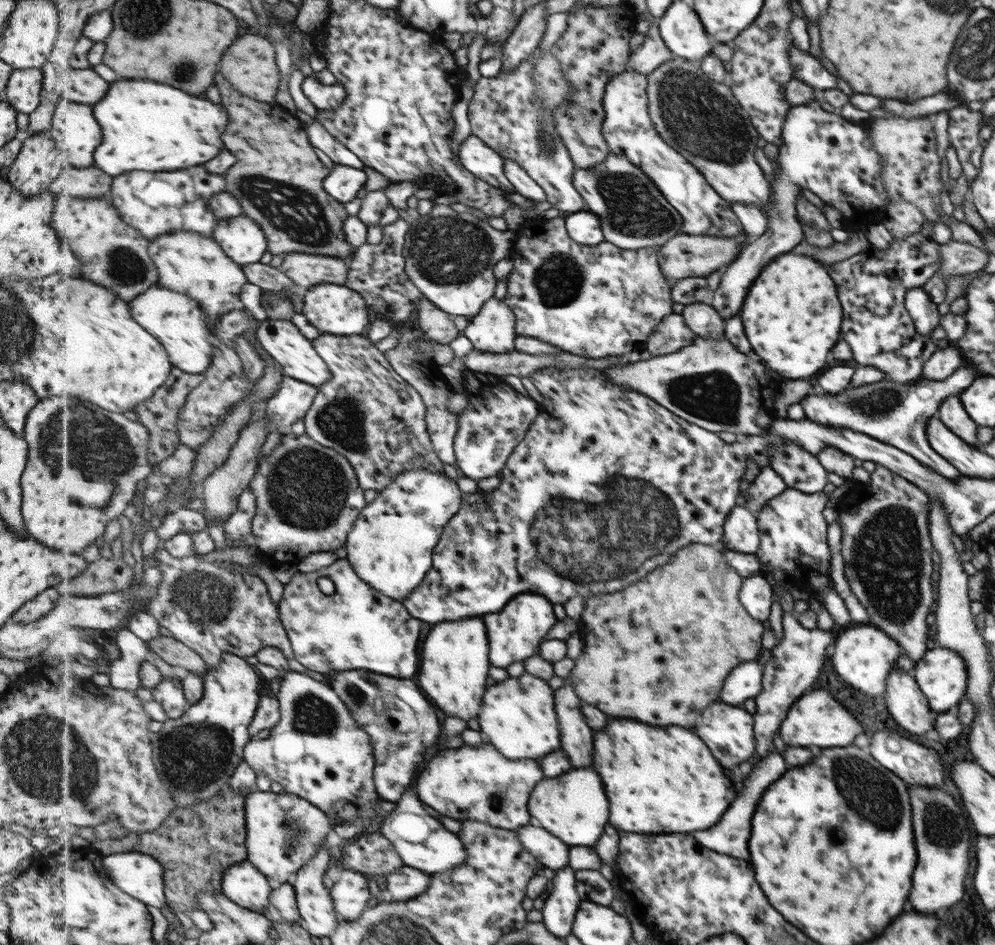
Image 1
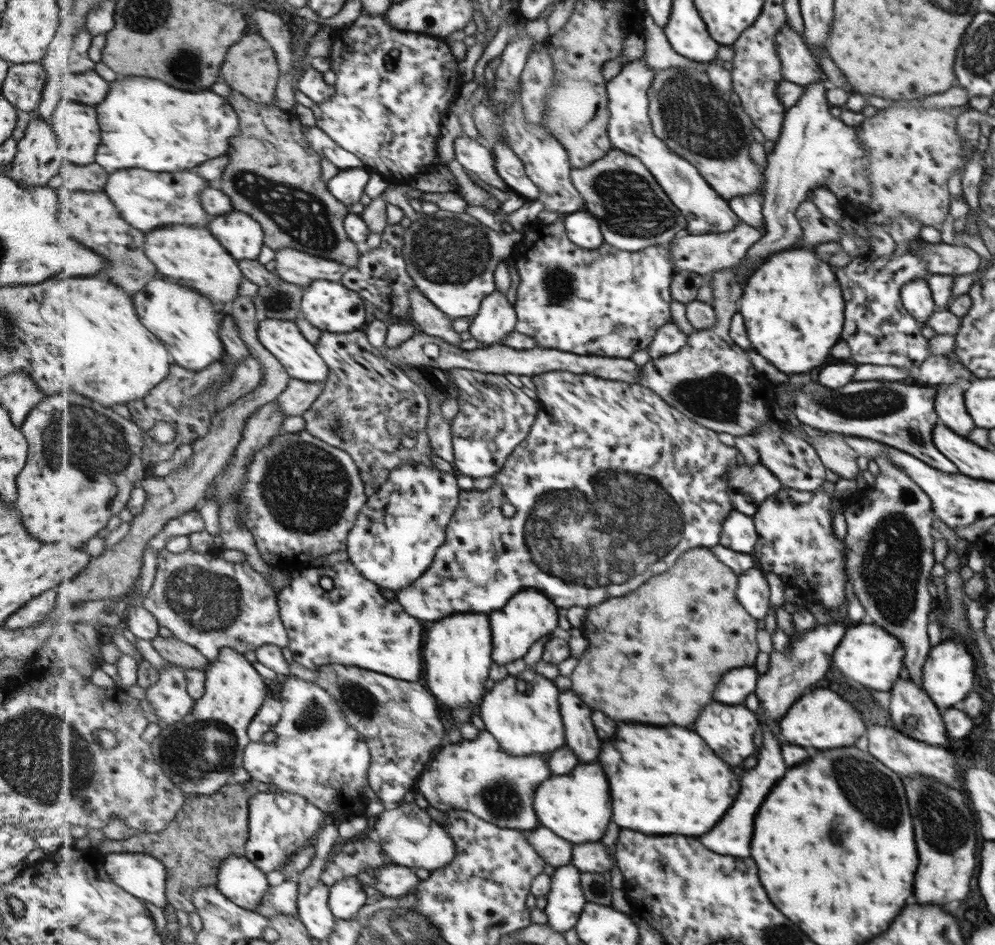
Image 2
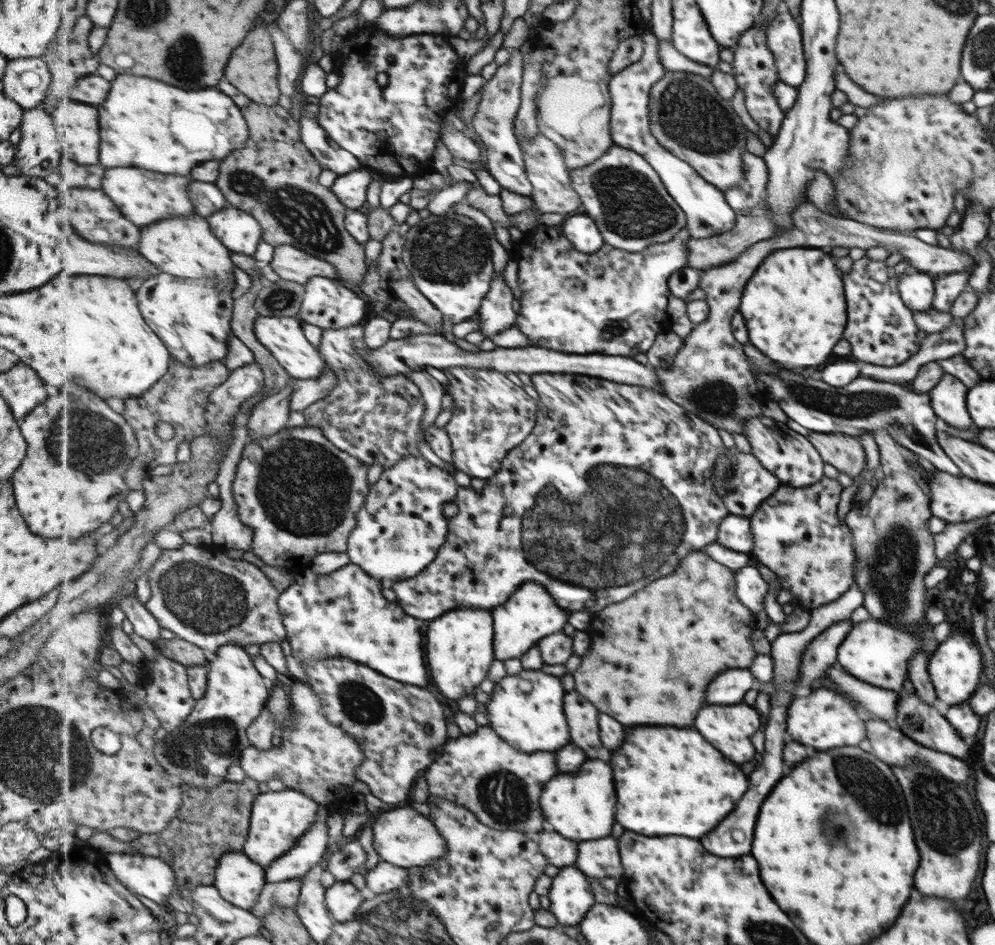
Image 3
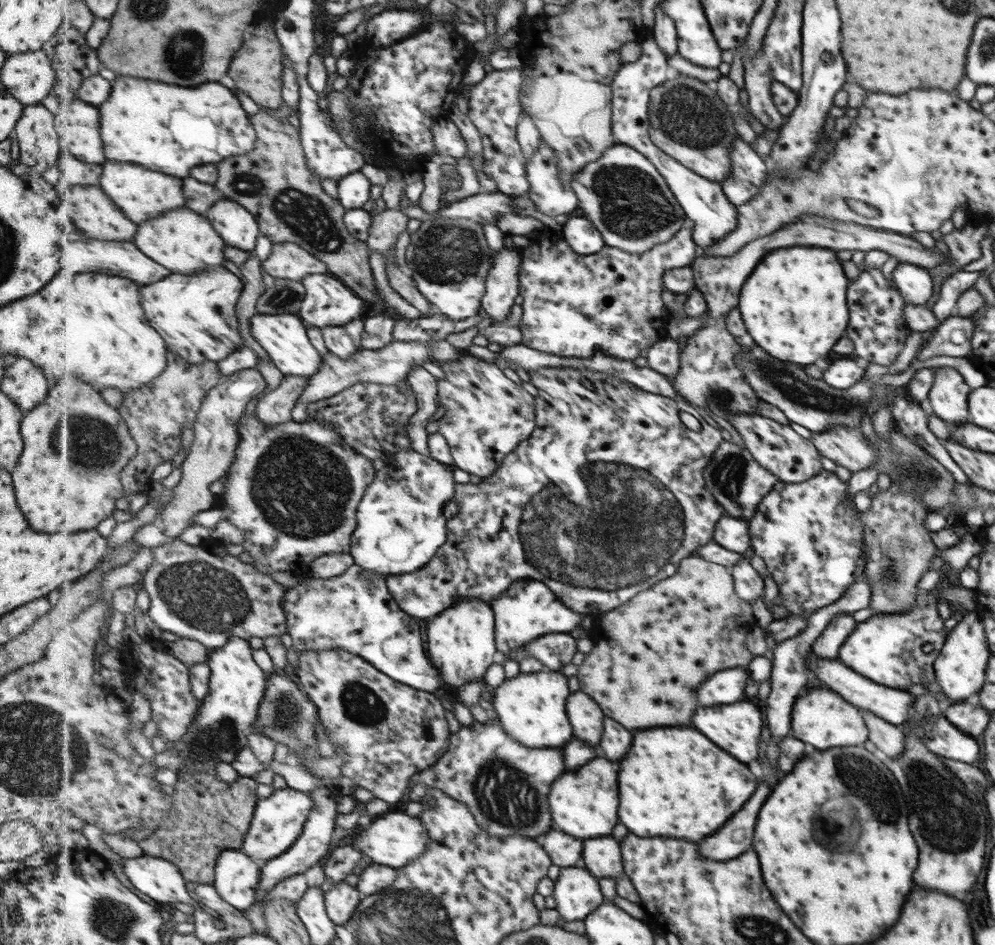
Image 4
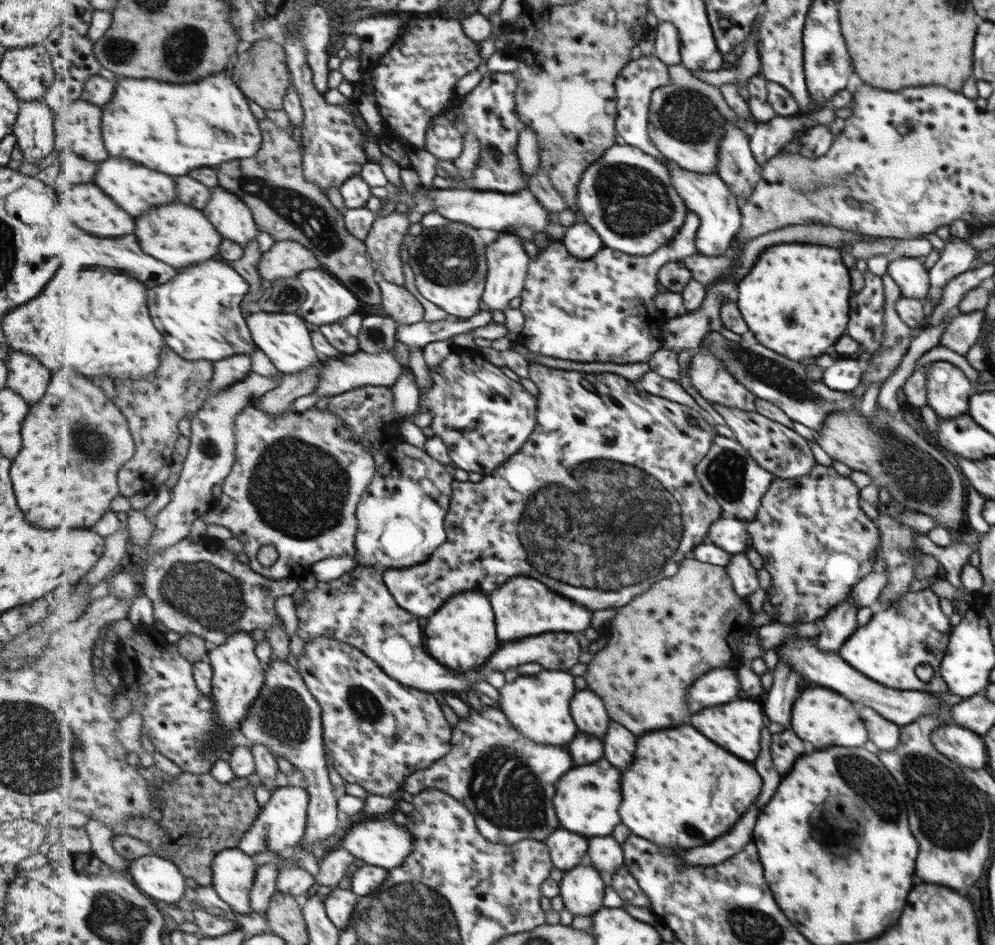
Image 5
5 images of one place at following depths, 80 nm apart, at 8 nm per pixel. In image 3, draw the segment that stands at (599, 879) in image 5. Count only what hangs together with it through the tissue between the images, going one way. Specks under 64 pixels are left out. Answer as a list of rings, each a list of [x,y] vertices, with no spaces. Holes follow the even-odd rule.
[[[576,865],[565,866],[553,879],[548,910],[565,926],[580,925],[596,904],[590,878]]]

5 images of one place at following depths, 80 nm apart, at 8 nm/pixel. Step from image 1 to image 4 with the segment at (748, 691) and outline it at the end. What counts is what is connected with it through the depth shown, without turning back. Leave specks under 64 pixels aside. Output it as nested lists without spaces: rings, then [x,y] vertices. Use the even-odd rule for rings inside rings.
[[[731,667],[719,673],[712,674],[700,686],[697,695],[699,706],[715,706],[731,704],[745,700],[744,686],[747,680],[745,668]]]

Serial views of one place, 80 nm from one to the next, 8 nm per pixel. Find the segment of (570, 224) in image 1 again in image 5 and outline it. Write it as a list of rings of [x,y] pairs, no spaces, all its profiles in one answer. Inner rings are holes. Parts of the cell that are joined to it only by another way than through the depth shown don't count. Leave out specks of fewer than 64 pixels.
[[[575,221],[569,226],[563,242],[566,244],[569,253],[585,260],[595,257],[605,248],[600,234],[586,221]]]

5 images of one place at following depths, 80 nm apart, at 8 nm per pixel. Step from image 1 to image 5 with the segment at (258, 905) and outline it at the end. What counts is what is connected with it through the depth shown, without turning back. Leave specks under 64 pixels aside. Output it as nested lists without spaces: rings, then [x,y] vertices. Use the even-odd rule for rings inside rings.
[[[235,847],[232,849],[225,849],[217,854],[217,858],[213,860],[213,886],[220,897],[225,902],[232,906],[234,912],[239,914],[251,914],[251,892],[256,881],[256,874],[259,865],[256,863],[255,858],[245,854],[243,850]]]

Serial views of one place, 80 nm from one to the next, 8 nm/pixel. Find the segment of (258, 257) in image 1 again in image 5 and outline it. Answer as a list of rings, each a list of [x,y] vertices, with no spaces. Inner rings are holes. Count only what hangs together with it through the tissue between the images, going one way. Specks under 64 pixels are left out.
[[[216,186],[203,211],[224,238],[241,244],[243,248],[259,236],[260,229],[252,208],[233,191]]]

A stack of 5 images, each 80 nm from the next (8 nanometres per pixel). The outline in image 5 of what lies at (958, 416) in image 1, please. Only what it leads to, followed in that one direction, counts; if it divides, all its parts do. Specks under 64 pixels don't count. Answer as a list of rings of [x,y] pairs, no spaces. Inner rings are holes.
[[[933,361],[925,366],[923,372],[926,405],[938,417],[955,418],[967,413],[973,386],[959,368],[946,361]]]

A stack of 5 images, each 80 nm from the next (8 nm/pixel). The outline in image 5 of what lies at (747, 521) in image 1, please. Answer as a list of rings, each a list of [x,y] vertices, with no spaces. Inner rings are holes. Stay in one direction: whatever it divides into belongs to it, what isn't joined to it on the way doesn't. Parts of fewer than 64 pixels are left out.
[[[725,515],[713,522],[705,542],[716,544],[731,555],[746,552],[750,542],[746,522]]]

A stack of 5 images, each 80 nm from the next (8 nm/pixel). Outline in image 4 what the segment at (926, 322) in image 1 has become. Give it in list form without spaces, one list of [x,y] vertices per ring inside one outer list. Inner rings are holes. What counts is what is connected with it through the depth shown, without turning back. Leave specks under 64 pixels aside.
[[[899,263],[893,268],[891,280],[904,300],[913,306],[925,305],[931,296],[933,282],[923,268]]]

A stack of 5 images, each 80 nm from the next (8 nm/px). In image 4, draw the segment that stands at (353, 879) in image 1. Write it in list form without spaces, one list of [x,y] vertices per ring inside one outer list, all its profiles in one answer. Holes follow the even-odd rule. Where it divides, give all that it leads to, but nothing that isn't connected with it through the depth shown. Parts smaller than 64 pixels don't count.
[[[341,881],[326,892],[328,915],[336,924],[346,924],[356,917],[357,907],[364,898],[356,886]]]

